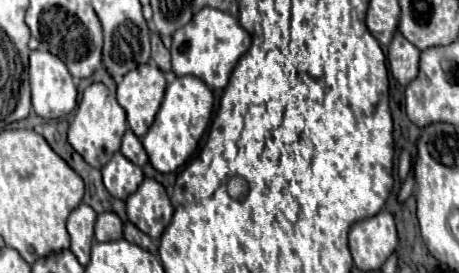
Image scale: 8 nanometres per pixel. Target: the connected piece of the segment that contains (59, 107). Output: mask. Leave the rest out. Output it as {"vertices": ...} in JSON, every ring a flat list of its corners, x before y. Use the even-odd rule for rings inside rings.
{"vertices":[[50,51,30,53,30,87,34,111,44,119,58,119,76,107,76,85,66,65]]}

